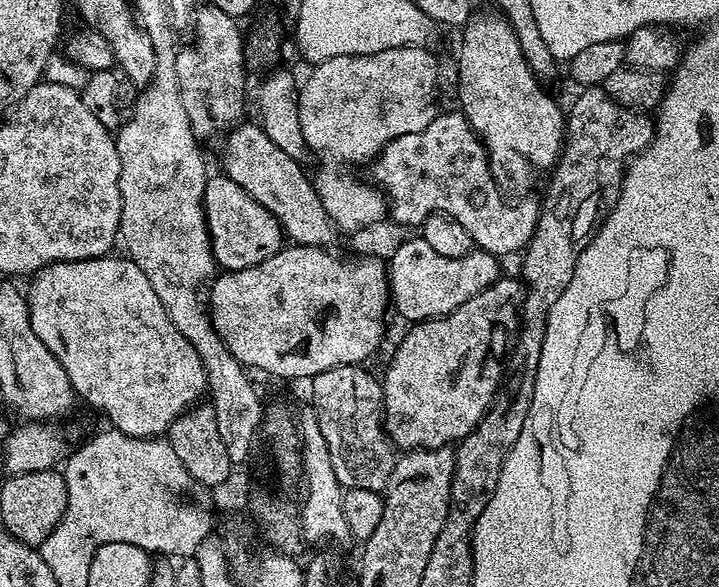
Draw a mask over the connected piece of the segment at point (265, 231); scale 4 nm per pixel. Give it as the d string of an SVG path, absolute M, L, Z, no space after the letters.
M223 174L209 175L204 191L204 217L212 239L212 257L225 272L246 270L274 258L285 247L286 237L278 218L252 198L238 182Z

